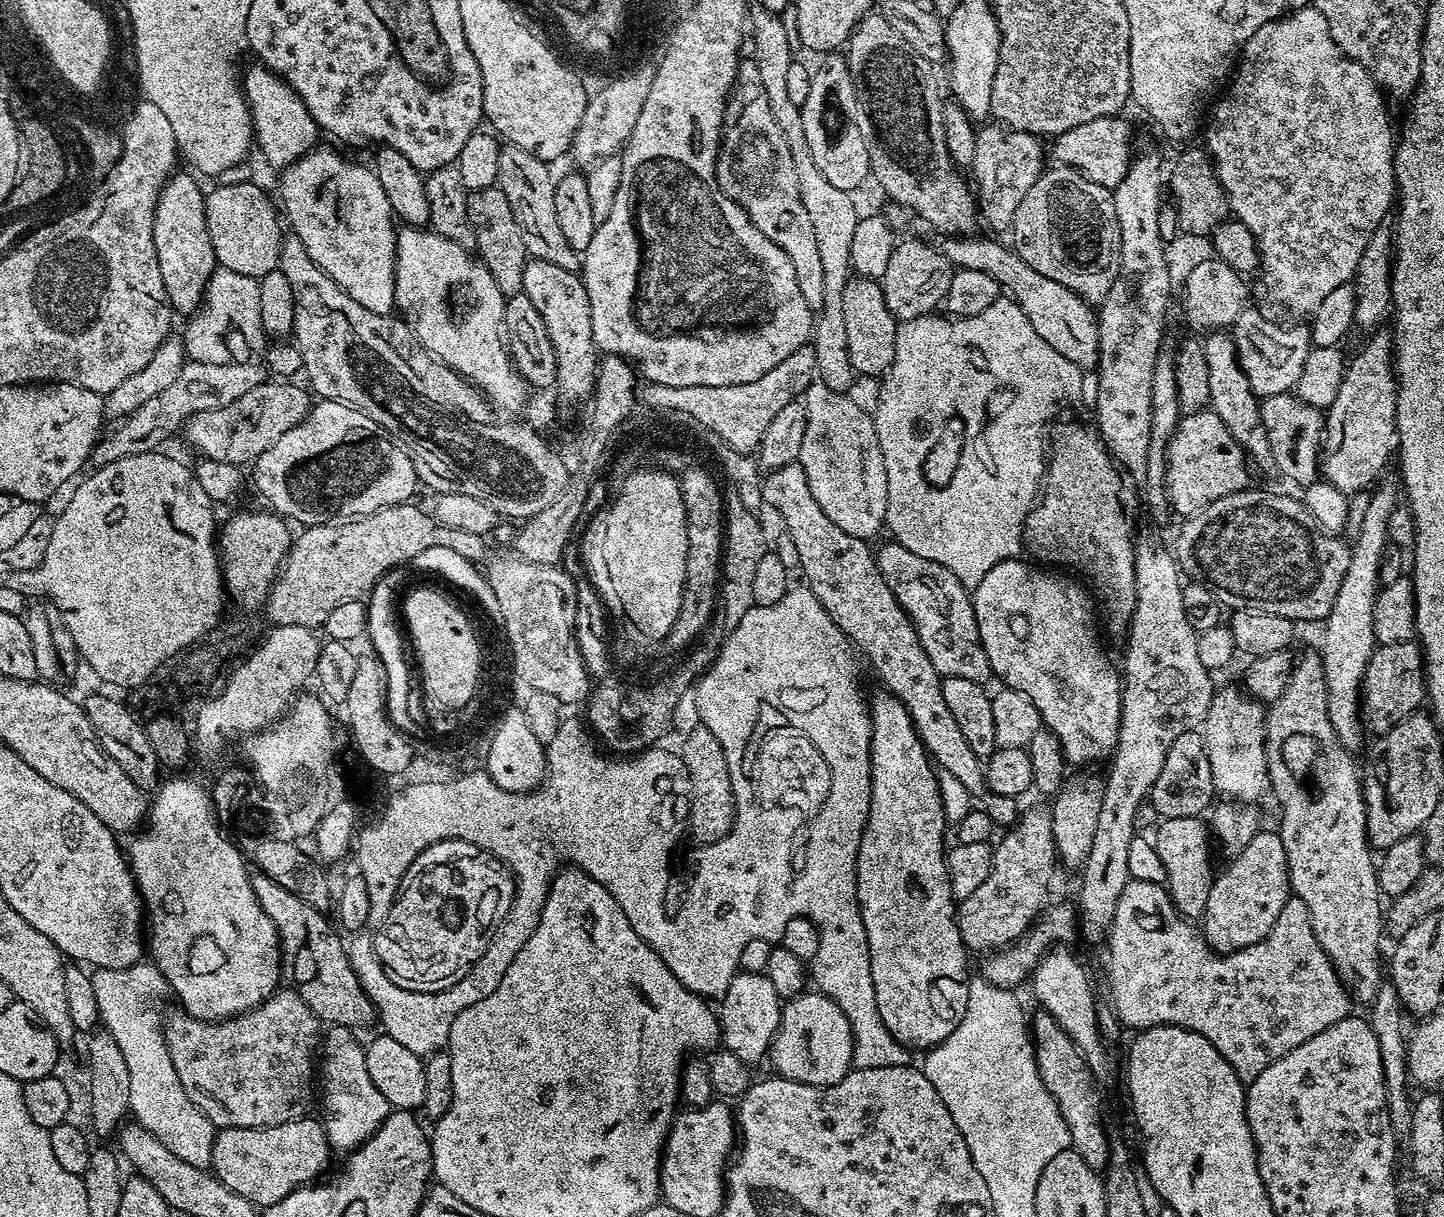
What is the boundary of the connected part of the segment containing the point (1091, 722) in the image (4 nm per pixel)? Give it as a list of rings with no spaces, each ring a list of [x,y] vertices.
[[[1024,558],[1003,560],[998,562],[998,566],[994,566],[994,570],[986,573],[982,582],[978,582],[971,597],[980,641],[992,667],[992,676],[1004,680],[1000,682],[1005,688],[1022,690],[1022,694],[1026,694],[1026,698],[1030,698],[1034,706],[1038,706],[1043,727],[1058,734],[1058,738],[1064,743],[1065,761],[1069,765],[1096,766],[1092,764],[1099,760],[1107,761],[1116,751],[1120,707],[1124,701],[1122,676],[1117,665],[1116,668],[1112,665],[1112,660],[1100,641],[1100,632],[1096,629],[1098,608],[1089,589],[1071,575],[1059,576],[1056,573],[1059,571],[1032,564],[1027,564]]]

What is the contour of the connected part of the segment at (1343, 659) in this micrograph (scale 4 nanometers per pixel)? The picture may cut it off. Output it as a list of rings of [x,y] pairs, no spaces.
[[[1383,484],[1372,492],[1370,506],[1366,506],[1366,518],[1362,518],[1362,530],[1351,545],[1350,570],[1346,570],[1342,586],[1338,586],[1338,598],[1330,610],[1328,619],[1322,624],[1322,628],[1325,628],[1322,659],[1328,691],[1328,713],[1338,738],[1349,750],[1356,750],[1360,744],[1364,675],[1372,653],[1378,647],[1374,634],[1374,606],[1376,593],[1381,587],[1380,563],[1390,543],[1391,514],[1398,505],[1395,490],[1390,485]]]

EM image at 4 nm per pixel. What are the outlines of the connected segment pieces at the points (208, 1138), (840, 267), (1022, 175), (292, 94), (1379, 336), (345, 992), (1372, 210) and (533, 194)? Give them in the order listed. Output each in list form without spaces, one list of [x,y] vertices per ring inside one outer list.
[[[151,962],[133,964],[130,968],[97,968],[91,973],[94,986],[94,998],[98,998],[98,1014],[103,1031],[118,1042],[122,1055],[126,1057],[126,1067],[130,1074],[130,1112],[135,1123],[140,1124],[170,1154],[178,1154],[182,1162],[190,1162],[190,1166],[207,1169],[212,1163],[212,1146],[216,1141],[217,1129],[186,1098],[186,1090],[182,1090],[182,1082],[178,1082],[178,1070],[174,1070],[174,1062],[170,1058],[170,1050],[164,1041],[164,1020],[160,1016],[160,1007],[164,1004],[164,995],[169,995],[170,989],[163,974]]]
[[[756,2],[751,5],[750,8],[750,44],[753,44],[756,47],[756,72],[758,75],[758,83],[764,87],[766,90],[766,96],[768,101],[770,102],[770,110],[774,110],[774,118],[778,122],[778,126],[782,126],[782,134],[786,138],[786,146],[790,146],[790,154],[794,158],[794,170],[798,170],[798,182],[800,183],[800,189],[802,190],[802,202],[806,205],[806,210],[810,213],[810,222],[814,222],[814,236],[818,238],[818,254],[822,257],[822,275],[826,277],[823,288],[823,298],[824,298],[824,306],[819,309],[818,315],[814,320],[814,331],[812,333],[811,345],[814,350],[814,354],[816,355],[816,374],[818,380],[824,383],[826,386],[832,388],[832,390],[836,390],[838,392],[847,393],[849,391],[851,384],[858,380],[858,373],[855,368],[853,368],[852,363],[850,362],[850,342],[846,338],[846,314],[842,312],[842,294],[846,290],[846,282],[853,275],[852,270],[852,259],[850,258],[850,244],[854,242],[854,232],[856,227],[858,226],[858,222],[860,221],[862,212],[861,209],[856,209],[856,196],[853,193],[847,192],[846,190],[838,190],[838,186],[833,186],[832,183],[828,181],[826,178],[826,174],[822,174],[822,170],[818,170],[818,165],[814,163],[814,154],[810,154],[810,146],[806,146],[806,130],[802,130],[802,118],[800,117],[800,105],[795,104],[790,100],[790,89],[786,86],[786,78],[790,75],[790,66],[794,63],[794,56],[792,56],[792,44],[794,48],[794,40],[790,35],[790,28],[783,24],[781,17],[777,15],[777,13],[771,12],[768,8],[764,7],[763,3]]]
[[[999,122],[983,126],[977,131],[975,154],[971,162],[974,184],[978,195],[978,210],[981,217],[996,230],[1011,229],[1018,207],[1030,187],[1044,171],[1046,148],[1043,141],[1031,133],[1013,131]]]
[[[253,63],[248,73],[243,73],[242,89],[252,113],[254,144],[277,170],[293,164],[299,156],[304,156],[317,147],[318,129],[310,110],[298,98],[298,94],[280,76],[275,76],[263,64]]]
[[[1384,331],[1371,333],[1368,345],[1353,360],[1351,357],[1347,361],[1342,390],[1338,390],[1338,398],[1334,398],[1332,405],[1326,409],[1322,476],[1345,494],[1371,489],[1381,479],[1380,471],[1398,448],[1398,375],[1394,367],[1394,336],[1391,331]]]
[[[253,871],[251,877],[254,898],[258,898],[258,906],[262,906],[270,922],[274,922],[276,933],[280,935],[280,970],[292,991],[297,992],[302,1002],[306,1002],[306,1006],[310,1006],[312,1013],[325,1025],[336,1025],[353,1030],[368,1028],[372,1023],[375,1025],[378,1020],[376,1005],[372,1003],[366,990],[362,990],[362,982],[358,982],[356,971],[352,969],[352,962],[348,959],[345,941],[340,941],[341,933],[334,927],[333,921],[331,919],[328,921],[329,917],[314,906],[302,902],[302,898],[290,894],[290,890],[278,886],[278,882],[274,882],[274,878],[270,878],[265,872]]]
[[[1315,6],[1298,8],[1295,12],[1289,12],[1279,20],[1272,20],[1266,26],[1259,28],[1244,43],[1242,59],[1231,77],[1230,84],[1231,87],[1219,97],[1218,103],[1211,109],[1210,119],[1206,124],[1206,132],[1208,128],[1206,151],[1212,158],[1220,184],[1228,193],[1231,215],[1240,220],[1254,237],[1259,252],[1259,276],[1261,275],[1260,280],[1264,283],[1265,290],[1282,307],[1289,308],[1292,312],[1314,313],[1318,310],[1318,306],[1322,306],[1322,302],[1326,302],[1329,294],[1338,290],[1338,286],[1349,283],[1355,277],[1358,258],[1362,258],[1362,250],[1366,250],[1366,242],[1370,242],[1374,230],[1378,230],[1378,226],[1389,219],[1398,196],[1392,124],[1388,121],[1388,108],[1384,105],[1383,94],[1380,93],[1383,92],[1381,85],[1376,83],[1361,64],[1344,55],[1344,51],[1336,45],[1330,34],[1326,18],[1322,18],[1322,14]]]
[[[505,143],[500,150],[496,183],[502,194],[506,194],[506,202],[510,202],[510,210],[514,210],[514,218],[524,232],[522,242],[526,242],[529,257],[542,262],[552,262],[556,266],[562,266],[564,270],[579,273],[582,268],[582,256],[571,248],[562,234],[554,206],[557,177],[552,176],[548,168],[551,167],[534,154]]]

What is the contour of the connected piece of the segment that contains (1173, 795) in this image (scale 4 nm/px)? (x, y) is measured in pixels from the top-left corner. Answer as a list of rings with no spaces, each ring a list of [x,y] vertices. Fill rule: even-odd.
[[[1196,730],[1178,734],[1174,746],[1170,746],[1170,754],[1166,754],[1162,774],[1158,774],[1158,782],[1154,782],[1150,793],[1157,817],[1165,820],[1191,816],[1203,817],[1213,807],[1212,796],[1214,797],[1214,789],[1210,774],[1210,758],[1206,754],[1203,735]]]

